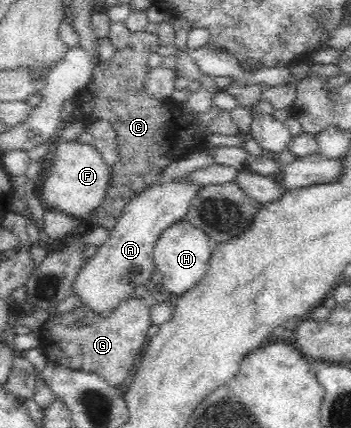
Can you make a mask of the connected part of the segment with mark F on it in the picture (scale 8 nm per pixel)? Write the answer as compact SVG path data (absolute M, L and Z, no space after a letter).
M61 140L57 142L55 155L55 159L47 165L44 188L39 197L46 200L50 209L74 217L78 223L88 221L104 204L114 168L92 144Z

